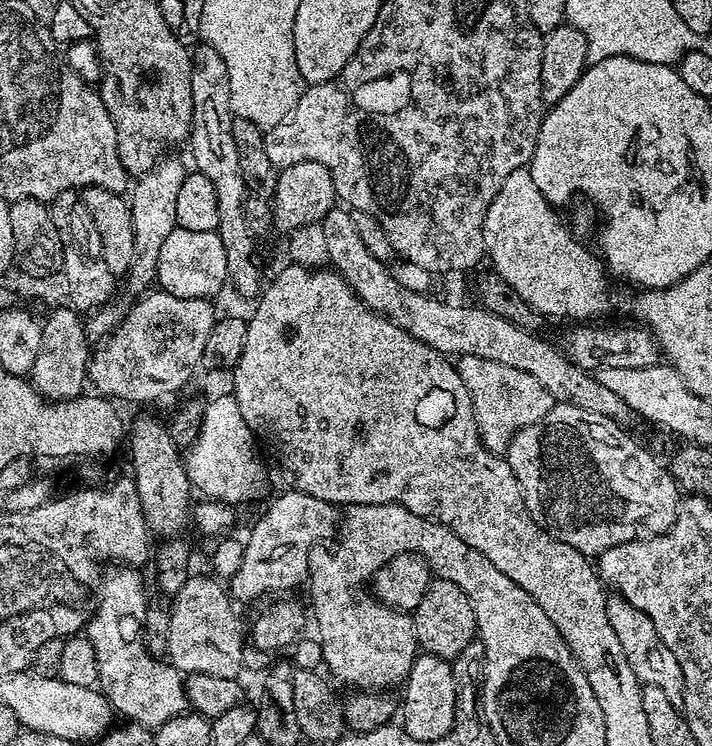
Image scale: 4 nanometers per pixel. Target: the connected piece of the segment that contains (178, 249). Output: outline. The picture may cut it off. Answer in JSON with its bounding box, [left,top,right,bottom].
[155,228,228,301]

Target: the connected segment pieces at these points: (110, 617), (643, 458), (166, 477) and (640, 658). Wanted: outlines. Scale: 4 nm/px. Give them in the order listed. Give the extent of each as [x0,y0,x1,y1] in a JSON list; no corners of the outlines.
[[86,566,188,730],[506,403,682,558],[126,416,190,598],[607,594,685,705]]

